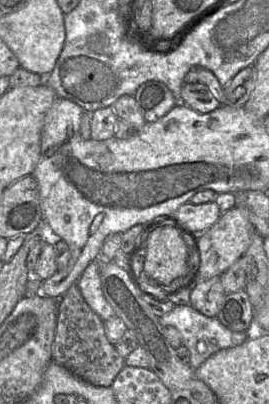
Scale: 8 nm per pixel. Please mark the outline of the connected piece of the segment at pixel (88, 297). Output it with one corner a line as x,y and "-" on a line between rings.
102,258
91,261
76,281
81,295
88,306
103,320
116,316
113,308
106,300
101,284

